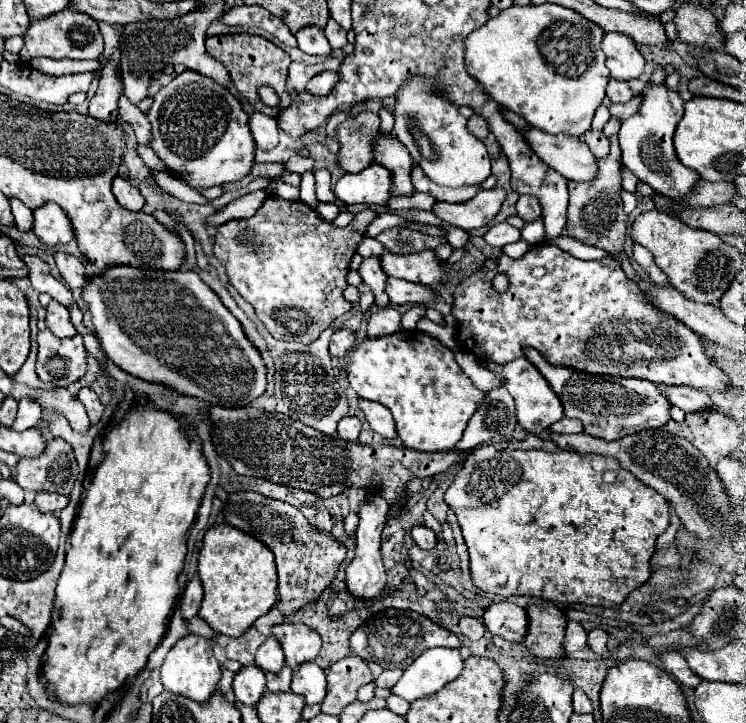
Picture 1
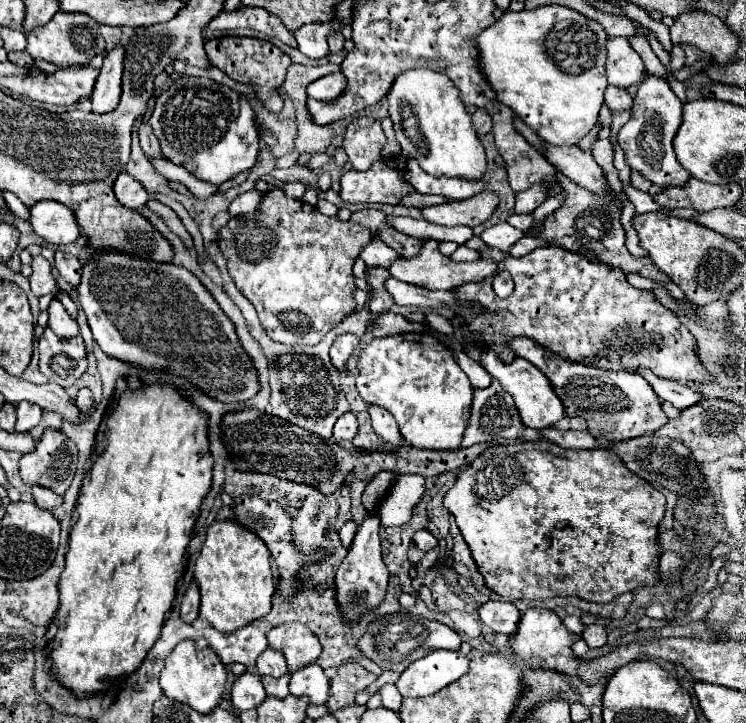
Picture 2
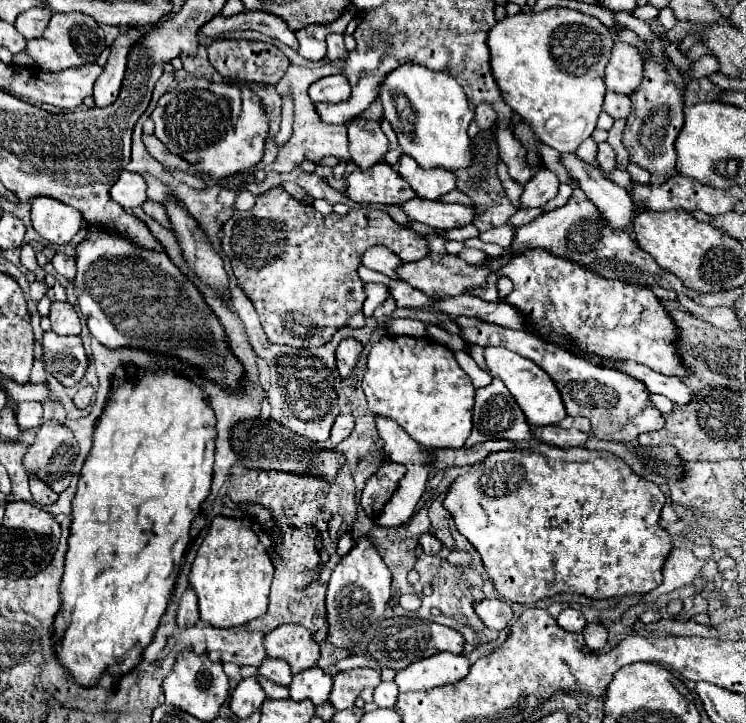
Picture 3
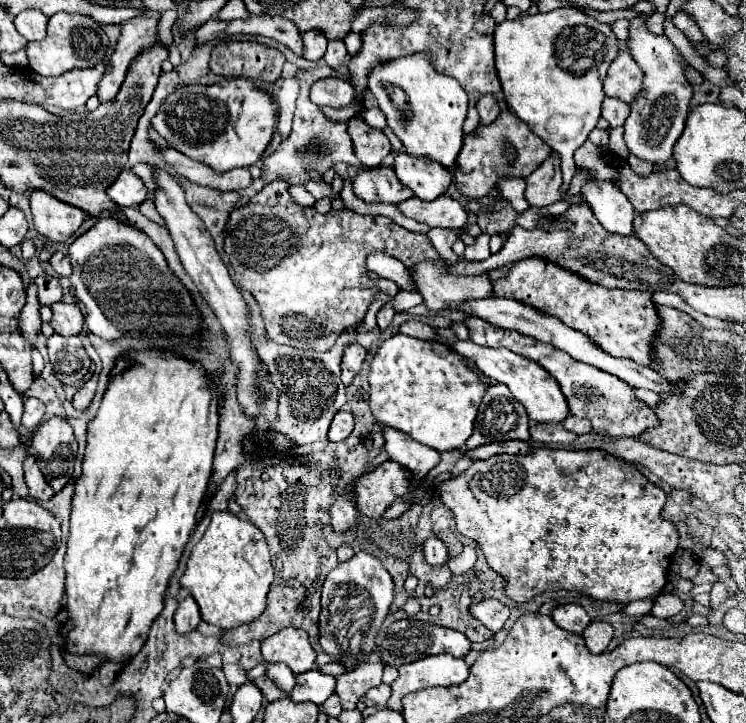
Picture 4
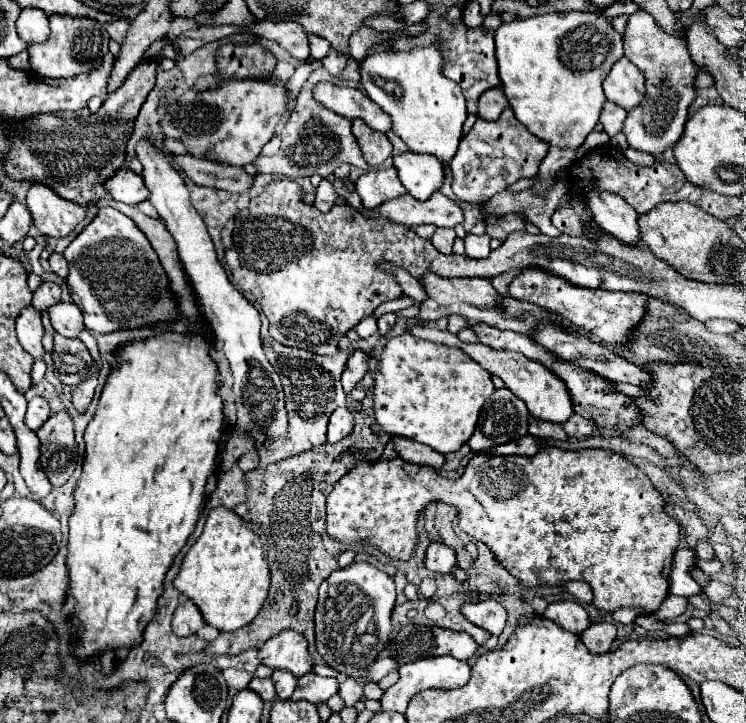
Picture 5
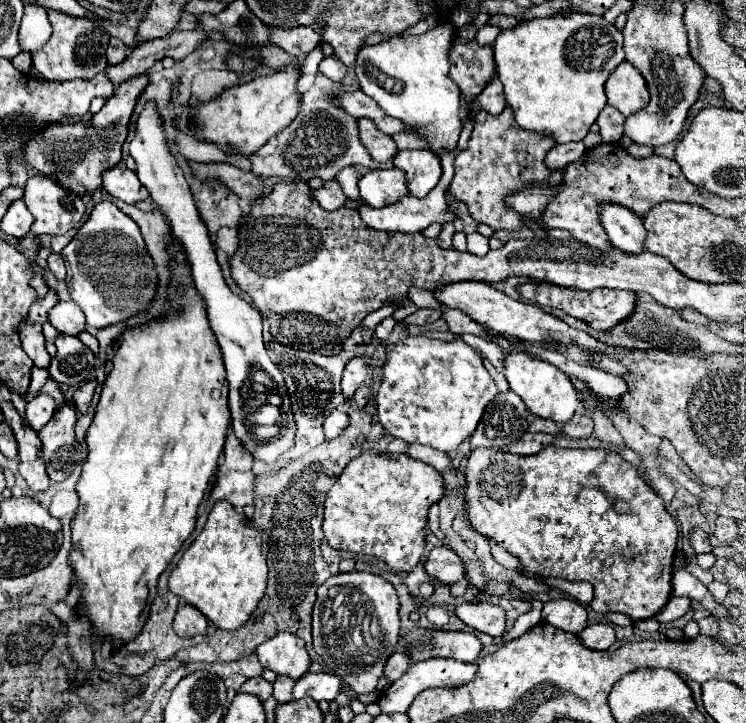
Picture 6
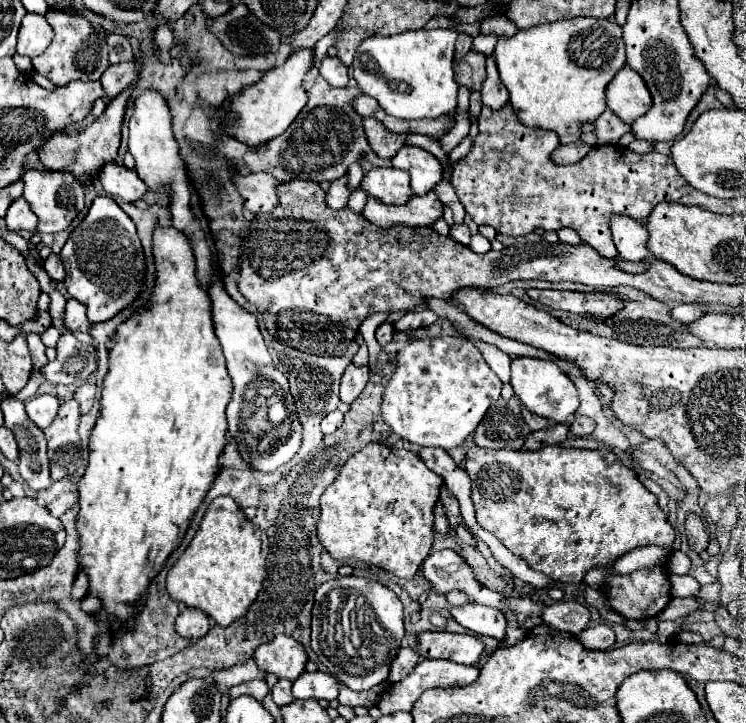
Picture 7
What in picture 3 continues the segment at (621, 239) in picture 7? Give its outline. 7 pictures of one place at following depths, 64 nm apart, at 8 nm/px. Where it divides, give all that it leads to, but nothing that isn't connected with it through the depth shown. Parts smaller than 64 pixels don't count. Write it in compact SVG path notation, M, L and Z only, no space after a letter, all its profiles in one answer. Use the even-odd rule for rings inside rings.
M576 154L562 156L562 164L570 172L570 176L578 180L580 190L598 208L602 220L614 230L628 230L634 218L634 204L628 192L618 184L606 180L598 170L584 166L584 162L576 158Z

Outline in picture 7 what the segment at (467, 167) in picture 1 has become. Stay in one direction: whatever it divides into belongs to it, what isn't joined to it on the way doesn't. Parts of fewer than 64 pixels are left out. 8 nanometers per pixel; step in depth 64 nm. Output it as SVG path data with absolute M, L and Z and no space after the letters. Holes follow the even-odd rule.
M406 30L394 36L382 36L382 34L370 34L366 36L356 54L354 54L354 80L358 82L360 90L372 98L378 100L378 104L396 118L438 118L444 114L452 114L456 110L456 94L458 84L454 80L454 44L456 44L458 32L456 30Z

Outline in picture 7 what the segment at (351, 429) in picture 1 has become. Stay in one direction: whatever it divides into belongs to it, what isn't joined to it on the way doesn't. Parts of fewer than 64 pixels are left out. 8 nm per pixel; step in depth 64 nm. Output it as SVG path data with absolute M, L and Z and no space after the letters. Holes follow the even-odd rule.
M340 410L330 412L330 414L322 420L322 432L324 432L324 434L332 434L332 432L342 424L342 418L344 418L344 414L342 414Z

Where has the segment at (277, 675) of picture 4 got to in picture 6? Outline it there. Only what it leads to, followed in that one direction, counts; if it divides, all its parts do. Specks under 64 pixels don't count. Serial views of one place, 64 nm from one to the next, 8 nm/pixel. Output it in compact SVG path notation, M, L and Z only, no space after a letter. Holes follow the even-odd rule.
M278 676L276 682L274 682L274 692L272 696L278 700L278 702L288 702L292 700L292 688L294 688L294 680L292 678L284 678L284 676Z

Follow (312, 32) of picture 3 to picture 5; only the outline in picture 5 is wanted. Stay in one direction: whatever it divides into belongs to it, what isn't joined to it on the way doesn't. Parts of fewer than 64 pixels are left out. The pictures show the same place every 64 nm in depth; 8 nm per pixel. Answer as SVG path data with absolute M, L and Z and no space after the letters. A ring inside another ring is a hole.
M312 36L310 38L310 54L316 60L322 60L328 52L330 52L330 44L324 38L320 38L320 36Z

